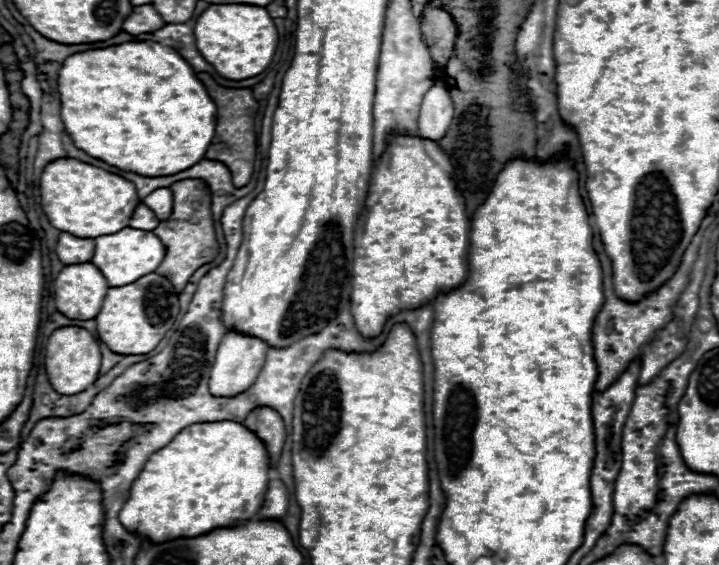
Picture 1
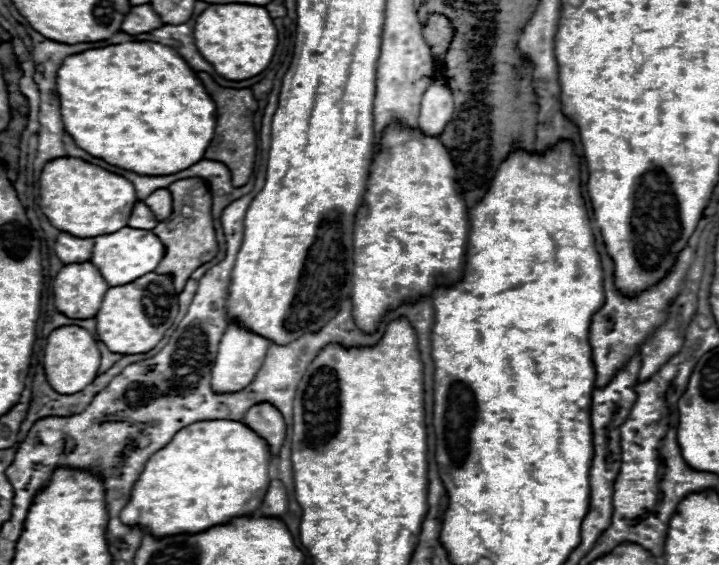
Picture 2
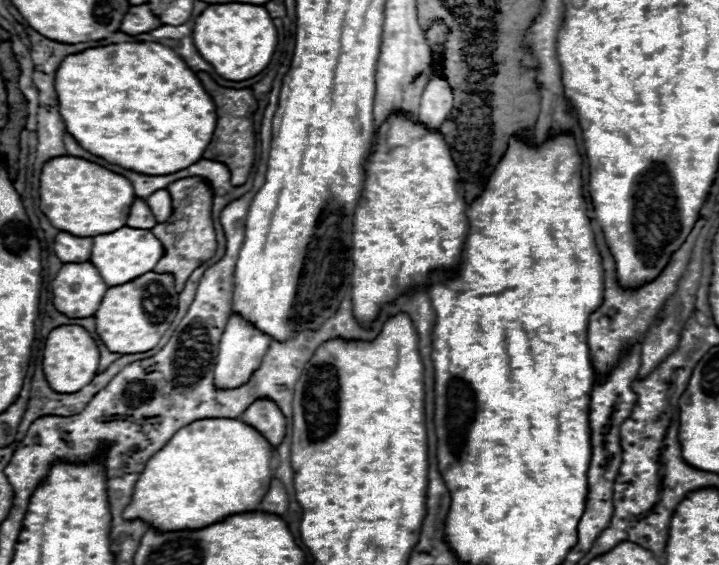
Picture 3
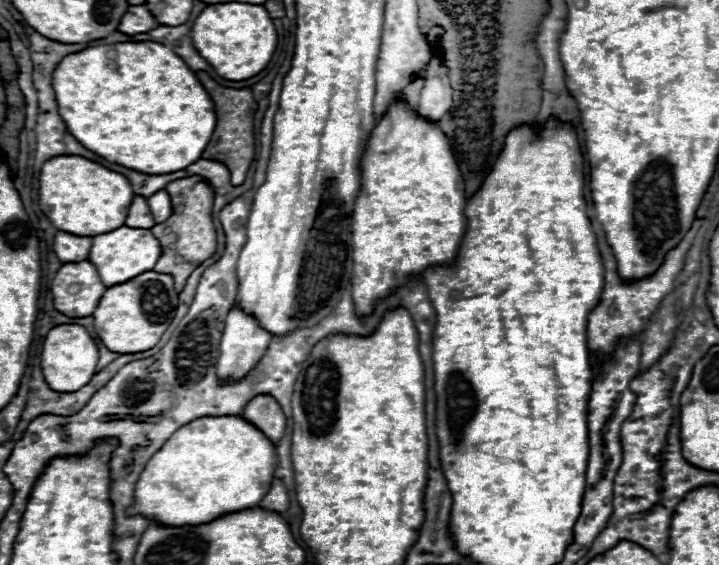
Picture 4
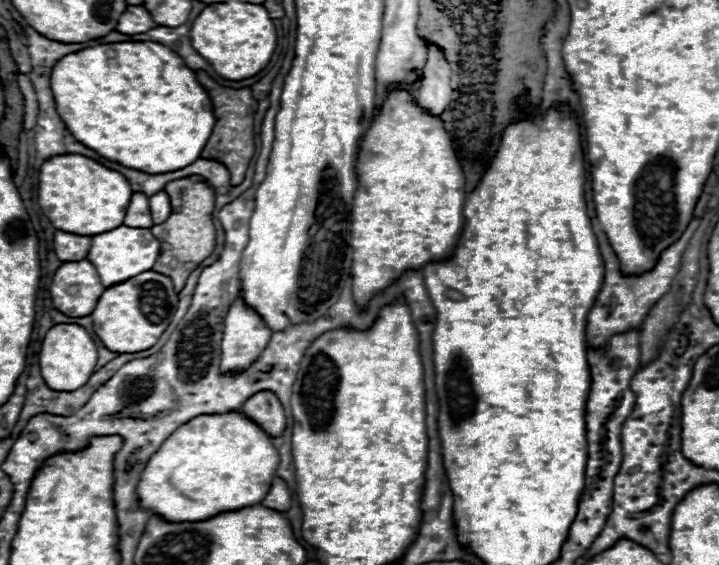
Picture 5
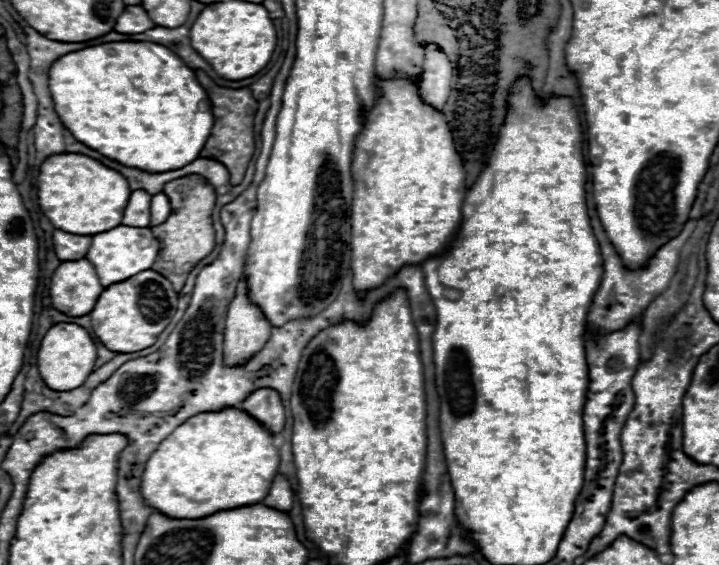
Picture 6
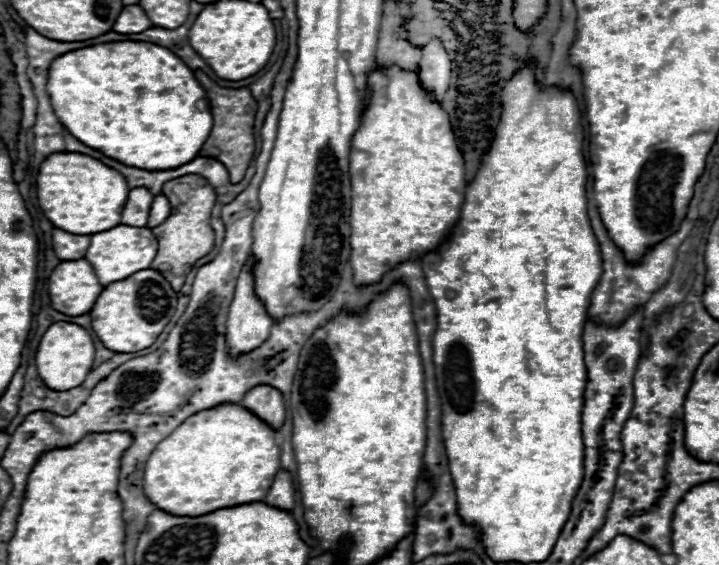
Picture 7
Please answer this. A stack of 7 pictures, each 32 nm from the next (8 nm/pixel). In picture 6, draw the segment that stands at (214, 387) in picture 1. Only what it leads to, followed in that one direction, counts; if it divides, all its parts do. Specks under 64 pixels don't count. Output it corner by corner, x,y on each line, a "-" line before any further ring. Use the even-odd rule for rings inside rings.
240,280
238,290
236,290
236,298
232,300
232,304
228,308
226,328
224,328
224,360
226,360
226,366
246,364
246,360
250,360
258,350
264,348
268,338
270,338
270,324
264,318
264,314
260,312
260,308
250,304
250,300
246,296
246,282

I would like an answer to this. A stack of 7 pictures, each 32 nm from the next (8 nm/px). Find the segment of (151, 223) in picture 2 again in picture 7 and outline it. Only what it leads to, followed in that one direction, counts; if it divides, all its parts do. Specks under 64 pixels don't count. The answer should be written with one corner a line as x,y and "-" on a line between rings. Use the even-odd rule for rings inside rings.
134,188
128,194
126,208
122,212
122,224
126,226
146,226
148,224
148,214
150,214
150,204
152,204
152,194
146,188

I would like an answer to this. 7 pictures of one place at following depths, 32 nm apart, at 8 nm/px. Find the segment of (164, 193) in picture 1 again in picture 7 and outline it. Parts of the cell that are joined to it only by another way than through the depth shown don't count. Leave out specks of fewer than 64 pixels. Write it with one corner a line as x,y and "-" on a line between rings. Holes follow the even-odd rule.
158,194
158,196
152,200
148,228
154,228
154,226
162,224
168,216
170,216
170,202
168,202
168,198
166,198
164,194

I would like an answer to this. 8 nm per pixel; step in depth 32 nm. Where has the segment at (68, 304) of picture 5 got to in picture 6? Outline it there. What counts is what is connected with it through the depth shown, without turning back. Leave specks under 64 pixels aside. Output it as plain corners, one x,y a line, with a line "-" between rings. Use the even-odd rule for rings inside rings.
70,268
58,270
50,282
52,306
66,316
90,314
104,292
94,268

